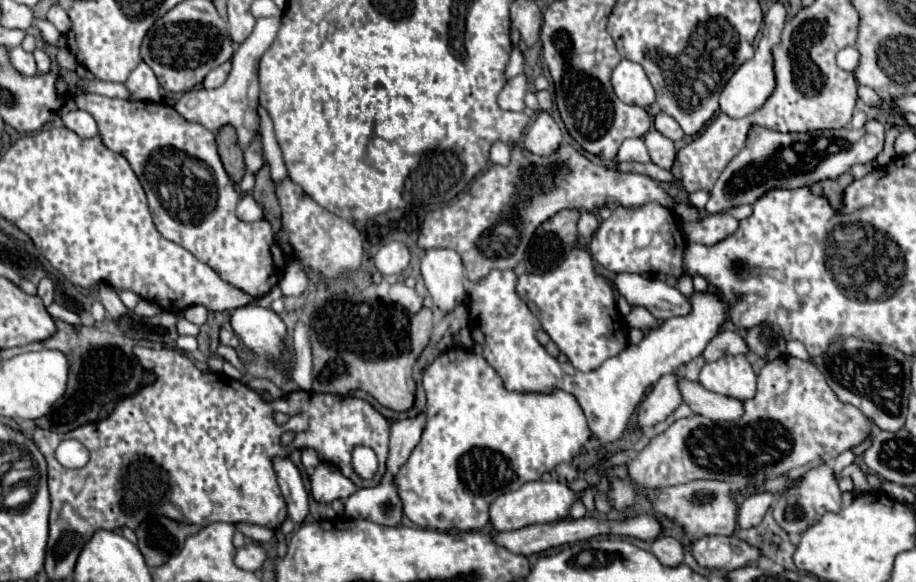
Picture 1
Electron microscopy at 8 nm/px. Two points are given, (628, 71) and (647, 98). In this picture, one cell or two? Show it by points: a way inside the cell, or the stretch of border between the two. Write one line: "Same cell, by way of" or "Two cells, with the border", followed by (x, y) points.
Same cell, by way of (647, 93)

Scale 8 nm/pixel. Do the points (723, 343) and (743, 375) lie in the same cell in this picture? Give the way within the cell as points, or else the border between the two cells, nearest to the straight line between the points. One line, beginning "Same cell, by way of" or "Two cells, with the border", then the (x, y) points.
Two cells, with the border (705, 363), (714, 363), (716, 360), (719, 360), (722, 356), (727, 355), (736, 355), (743, 353), (750, 355)

